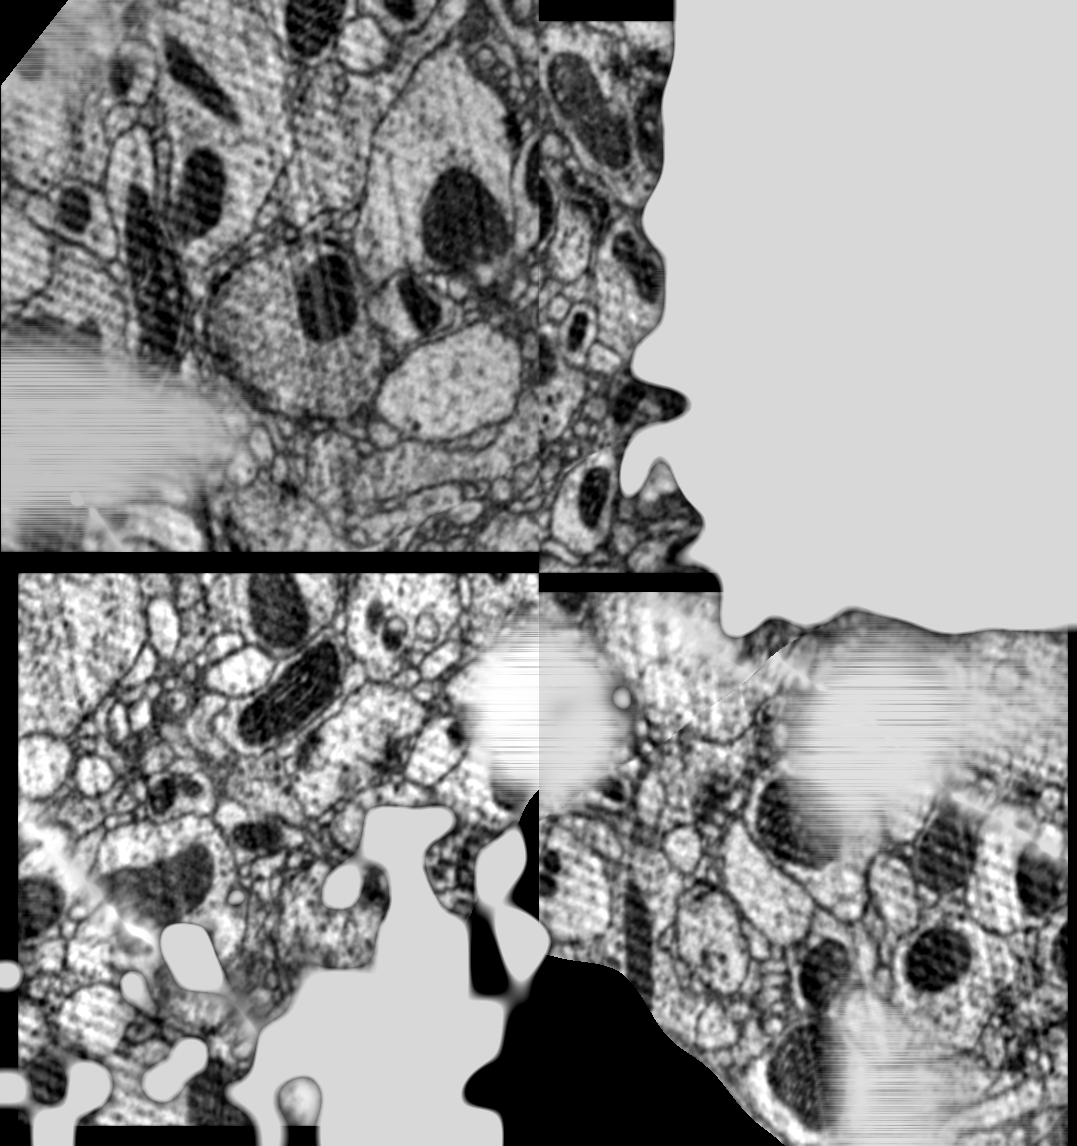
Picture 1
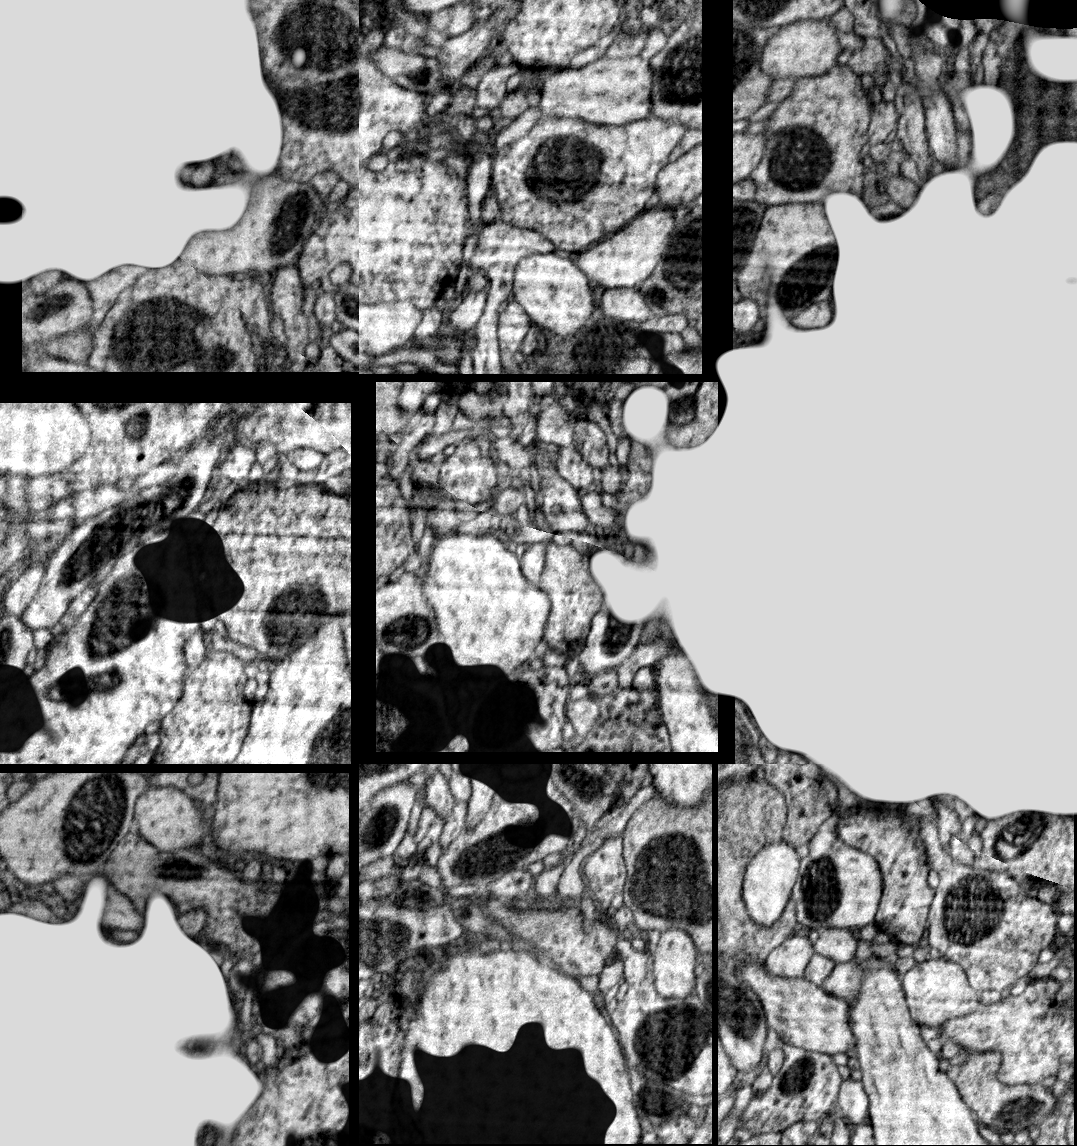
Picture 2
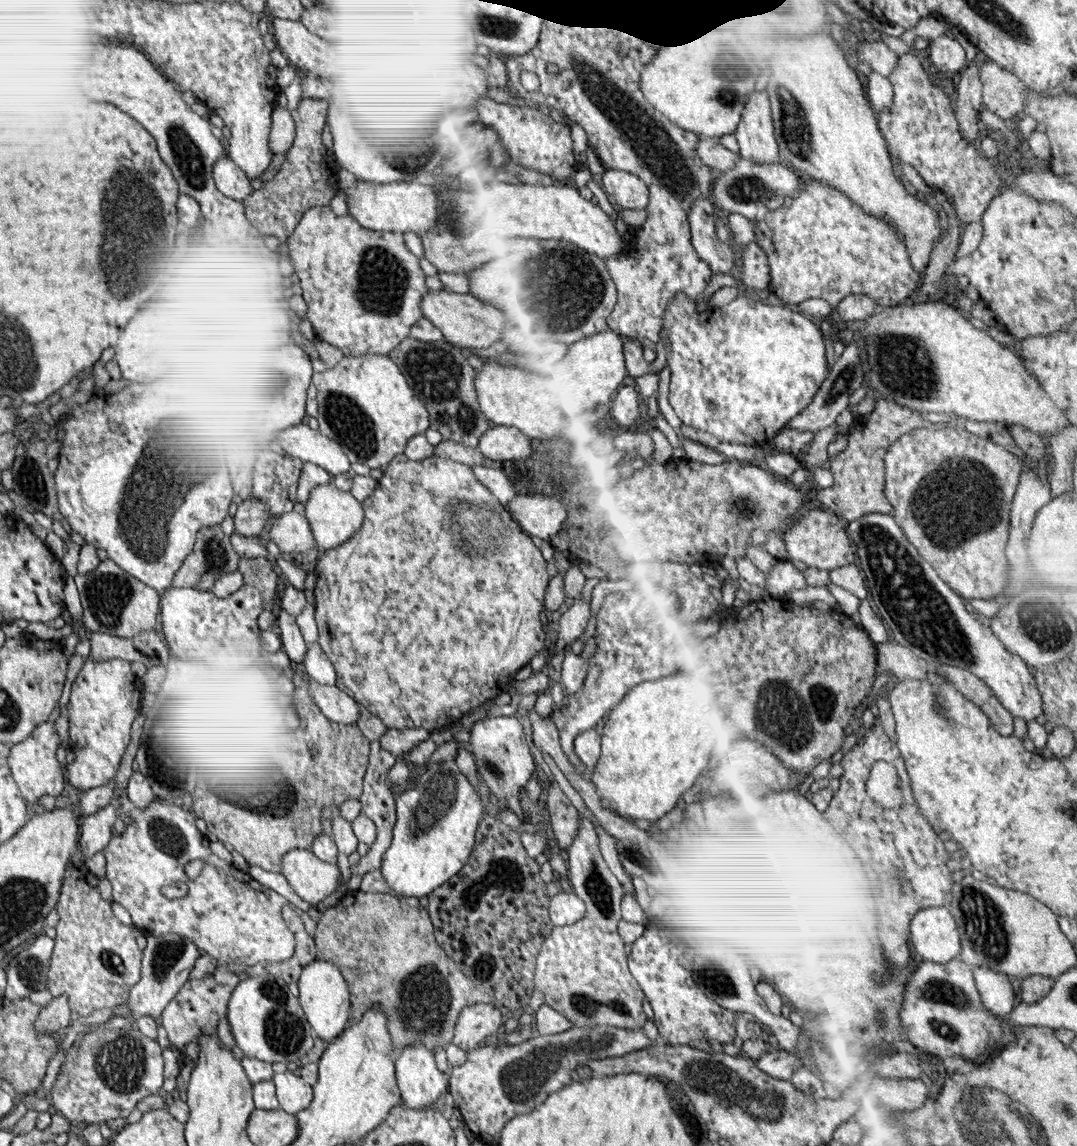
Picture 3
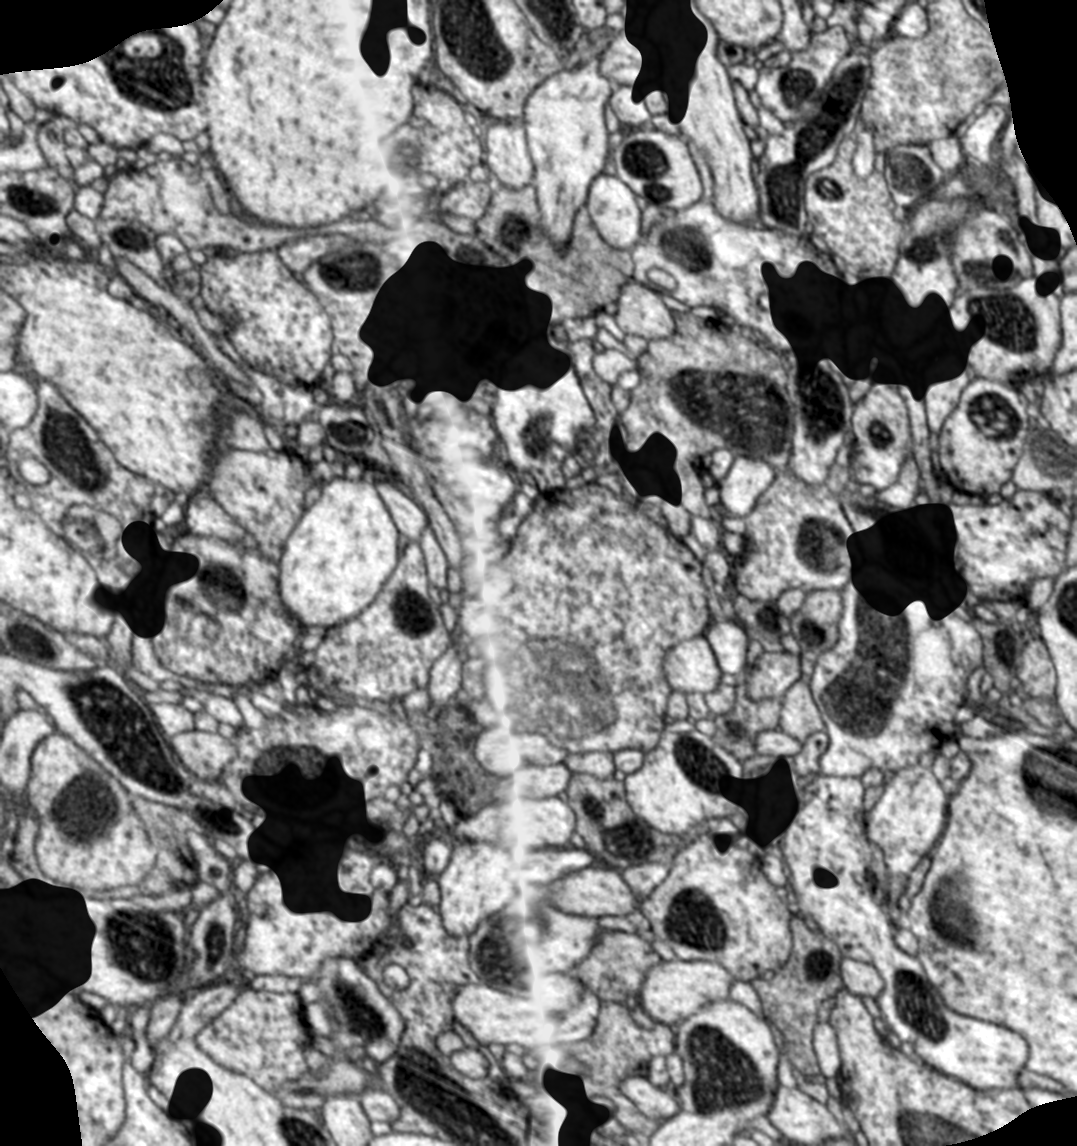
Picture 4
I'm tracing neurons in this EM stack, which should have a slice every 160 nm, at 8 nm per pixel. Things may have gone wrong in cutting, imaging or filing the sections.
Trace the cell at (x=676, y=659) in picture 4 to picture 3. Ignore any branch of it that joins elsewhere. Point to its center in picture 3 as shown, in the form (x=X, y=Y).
(x=334, y=515)

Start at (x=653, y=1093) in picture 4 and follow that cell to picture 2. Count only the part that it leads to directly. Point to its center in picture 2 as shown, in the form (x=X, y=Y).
(x=568, y=15)

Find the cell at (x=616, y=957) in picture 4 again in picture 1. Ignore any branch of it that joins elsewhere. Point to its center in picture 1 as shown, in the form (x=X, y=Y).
(x=834, y=956)

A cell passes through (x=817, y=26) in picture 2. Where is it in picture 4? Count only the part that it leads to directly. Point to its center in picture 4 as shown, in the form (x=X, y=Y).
(x=671, y=990)

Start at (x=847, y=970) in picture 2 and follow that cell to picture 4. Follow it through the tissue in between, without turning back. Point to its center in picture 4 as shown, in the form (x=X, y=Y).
(x=628, y=59)

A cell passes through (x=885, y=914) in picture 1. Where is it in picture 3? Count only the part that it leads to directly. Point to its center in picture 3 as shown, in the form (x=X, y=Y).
(x=470, y=325)

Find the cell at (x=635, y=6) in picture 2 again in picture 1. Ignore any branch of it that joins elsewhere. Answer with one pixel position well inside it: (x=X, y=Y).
(x=716, y=1029)

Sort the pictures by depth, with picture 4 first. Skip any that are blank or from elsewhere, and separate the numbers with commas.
4, 3, 1, 2

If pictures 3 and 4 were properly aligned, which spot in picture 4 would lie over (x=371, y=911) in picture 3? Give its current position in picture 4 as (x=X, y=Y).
(x=593, y=297)

